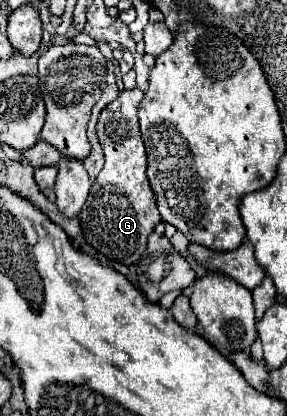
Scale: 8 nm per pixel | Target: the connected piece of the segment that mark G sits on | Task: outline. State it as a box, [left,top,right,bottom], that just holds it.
[79,88,163,266]

